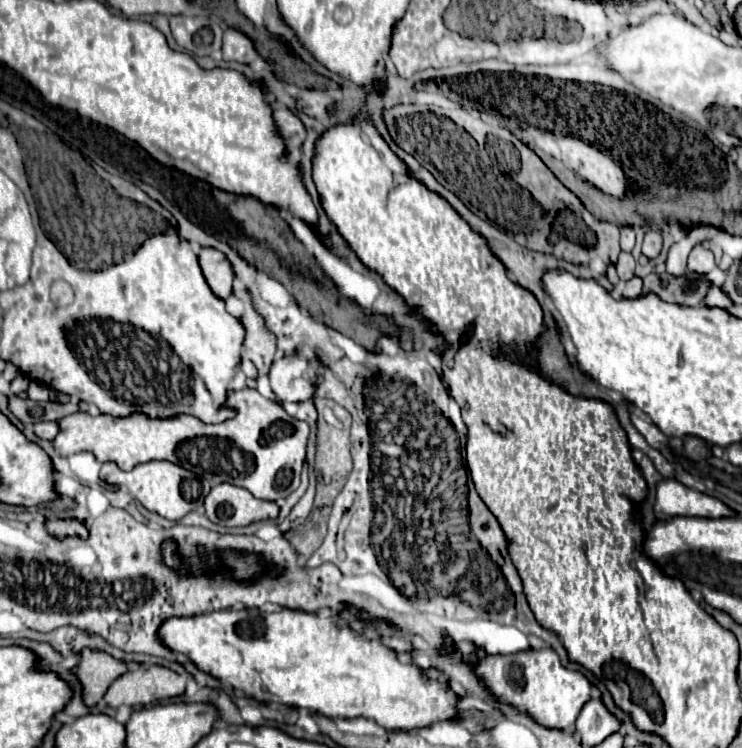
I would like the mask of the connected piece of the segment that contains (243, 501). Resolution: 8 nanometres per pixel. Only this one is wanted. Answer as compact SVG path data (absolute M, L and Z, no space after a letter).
M220 483L212 487L204 499L204 507L206 517L212 523L224 527L250 525L254 521L278 517L274 501L260 501L250 491L230 483Z

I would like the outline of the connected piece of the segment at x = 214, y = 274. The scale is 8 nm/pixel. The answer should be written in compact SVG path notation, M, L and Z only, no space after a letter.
M202 247L198 251L198 259L210 289L218 297L228 299L232 295L232 283L234 283L234 267L228 261L228 257L214 247Z

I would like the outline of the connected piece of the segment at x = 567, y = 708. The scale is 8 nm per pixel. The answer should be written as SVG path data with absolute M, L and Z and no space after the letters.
M552 649L520 651L512 655L484 655L478 665L478 675L500 701L514 705L518 711L530 713L546 727L558 729L572 727L580 709L590 699L592 689L584 673L562 667L558 655Z

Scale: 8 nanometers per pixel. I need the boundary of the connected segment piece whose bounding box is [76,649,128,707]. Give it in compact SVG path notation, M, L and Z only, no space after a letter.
M82 649L82 659L76 673L84 687L84 703L94 707L98 701L102 701L112 681L122 677L126 671L128 663L114 659L110 653L98 649Z

